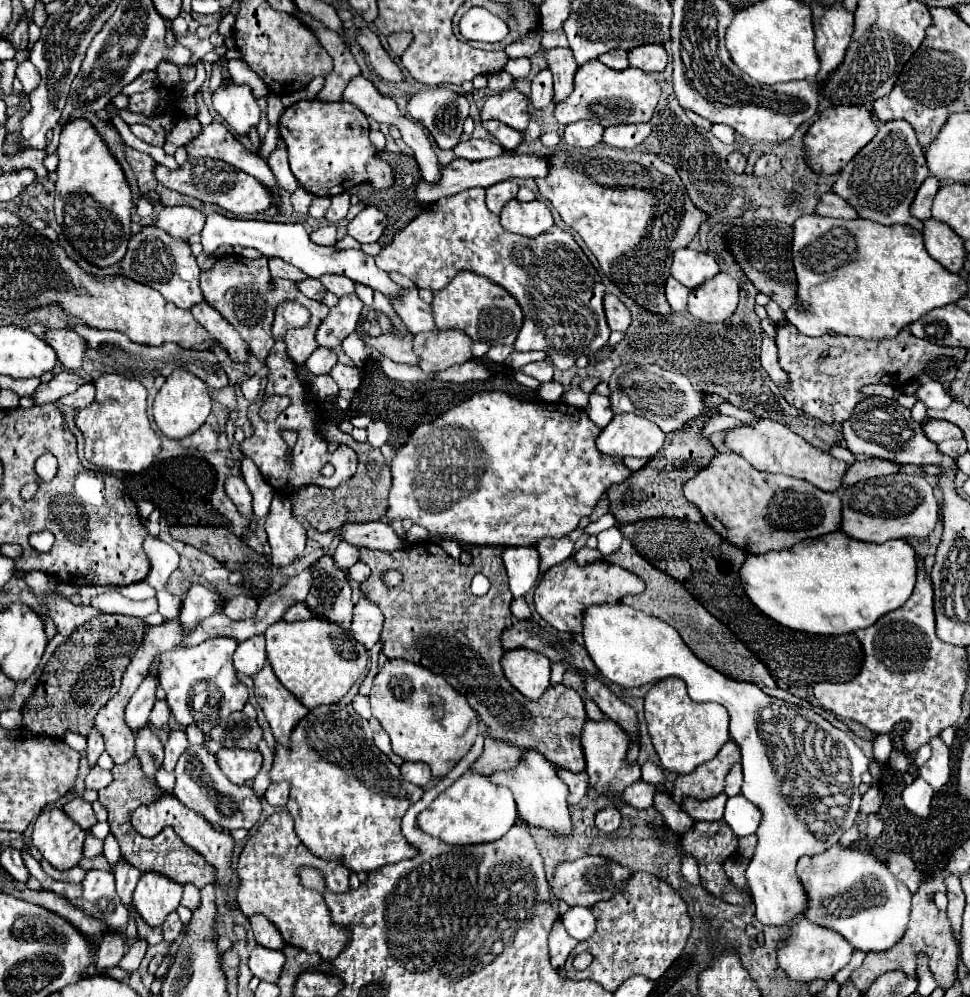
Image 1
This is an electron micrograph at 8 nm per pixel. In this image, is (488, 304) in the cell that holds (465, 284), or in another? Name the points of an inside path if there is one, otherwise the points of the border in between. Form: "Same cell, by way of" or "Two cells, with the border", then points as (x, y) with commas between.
Same cell, by way of (477, 291)

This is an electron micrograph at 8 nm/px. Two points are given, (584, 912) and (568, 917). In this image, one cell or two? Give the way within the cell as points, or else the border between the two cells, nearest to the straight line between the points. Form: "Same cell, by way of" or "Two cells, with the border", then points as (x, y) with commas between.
Same cell, by way of (576, 914)

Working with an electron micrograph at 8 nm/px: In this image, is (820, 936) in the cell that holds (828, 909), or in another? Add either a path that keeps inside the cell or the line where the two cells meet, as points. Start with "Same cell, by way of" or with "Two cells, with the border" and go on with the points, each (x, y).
Two cells, with the border (802, 917), (812, 923), (816, 923), (816, 925), (822, 925), (822, 927), (836, 931), (846, 941), (849, 941), (855, 950)

